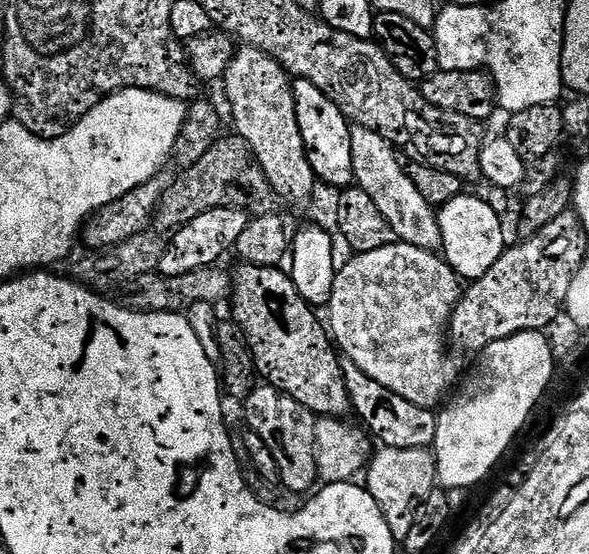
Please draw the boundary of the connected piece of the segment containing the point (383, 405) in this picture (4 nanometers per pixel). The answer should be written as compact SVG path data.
M351 363L343 366L343 375L353 410L355 413L357 411L364 419L363 424L369 428L375 438L379 437L383 446L398 450L421 450L433 446L438 428L435 410L418 407L414 402L400 397L399 394L392 393L386 386L370 379L362 370Z

